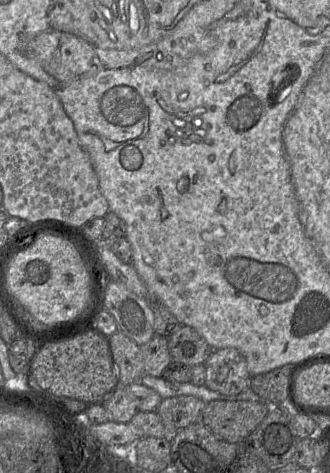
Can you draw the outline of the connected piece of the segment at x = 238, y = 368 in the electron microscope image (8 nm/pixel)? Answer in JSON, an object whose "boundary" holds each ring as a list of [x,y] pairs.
{"boundary":[[[233,347],[214,349],[203,363],[205,386],[223,395],[237,395],[250,388],[251,374],[242,353]]]}

